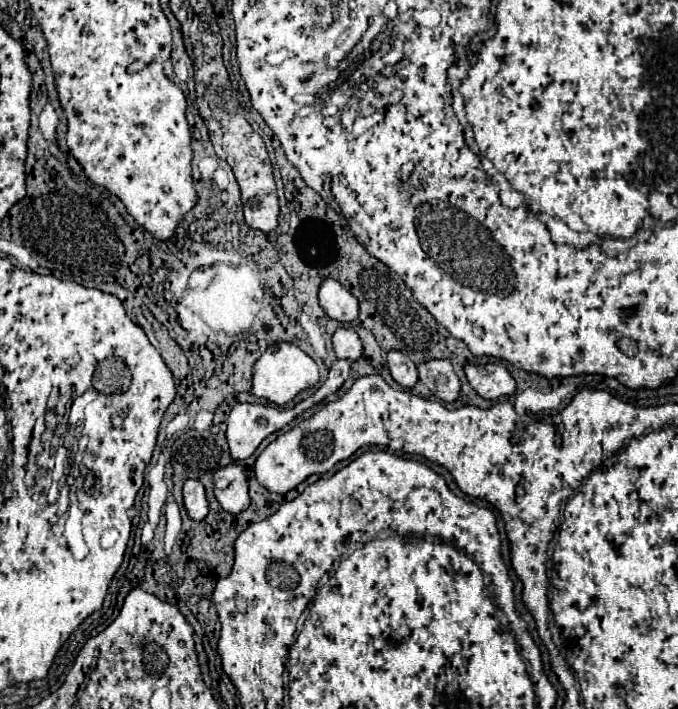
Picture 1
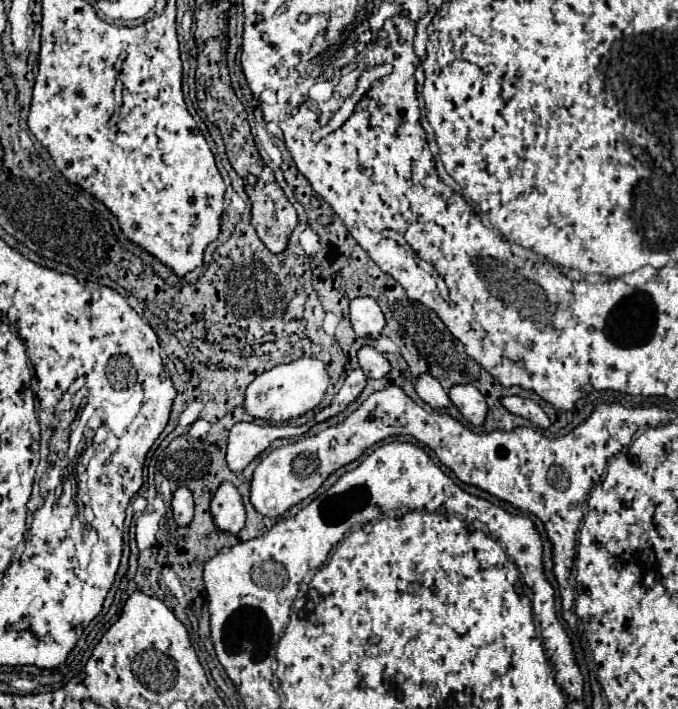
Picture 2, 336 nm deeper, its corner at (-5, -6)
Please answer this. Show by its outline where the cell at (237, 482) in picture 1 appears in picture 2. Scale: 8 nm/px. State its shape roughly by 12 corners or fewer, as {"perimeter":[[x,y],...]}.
{"perimeter":[[231,482],[211,498],[219,530],[237,534],[245,526],[245,506]]}

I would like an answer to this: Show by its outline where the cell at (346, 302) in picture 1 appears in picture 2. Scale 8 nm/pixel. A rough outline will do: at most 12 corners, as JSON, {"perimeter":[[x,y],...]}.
{"perimeter":[[373,298],[351,300],[357,336],[375,340],[385,316]]}

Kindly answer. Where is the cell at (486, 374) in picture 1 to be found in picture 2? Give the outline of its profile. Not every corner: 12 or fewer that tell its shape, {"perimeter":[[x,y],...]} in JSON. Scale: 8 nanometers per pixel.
{"perimeter":[[507,396],[509,412],[547,430],[549,416],[529,398]]}

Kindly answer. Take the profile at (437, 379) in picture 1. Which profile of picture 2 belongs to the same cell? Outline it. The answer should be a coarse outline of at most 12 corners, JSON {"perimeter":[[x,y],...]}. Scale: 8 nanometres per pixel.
{"perimeter":[[457,384],[451,402],[473,426],[487,416],[483,394],[475,386]]}

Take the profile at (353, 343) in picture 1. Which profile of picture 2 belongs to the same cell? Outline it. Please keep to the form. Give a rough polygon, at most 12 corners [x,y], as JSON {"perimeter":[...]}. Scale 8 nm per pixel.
{"perimeter":[[363,346],[359,366],[367,378],[383,378],[389,360],[373,346]]}

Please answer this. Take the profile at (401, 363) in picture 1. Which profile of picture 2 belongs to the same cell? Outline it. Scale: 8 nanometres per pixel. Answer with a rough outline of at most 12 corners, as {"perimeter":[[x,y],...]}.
{"perimeter":[[421,374],[415,390],[435,410],[451,406],[431,374]]}

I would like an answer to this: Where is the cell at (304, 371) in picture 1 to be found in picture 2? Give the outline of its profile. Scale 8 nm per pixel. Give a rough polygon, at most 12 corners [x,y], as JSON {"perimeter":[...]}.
{"perimeter":[[303,356],[259,374],[245,410],[287,422],[313,410],[329,374]]}

